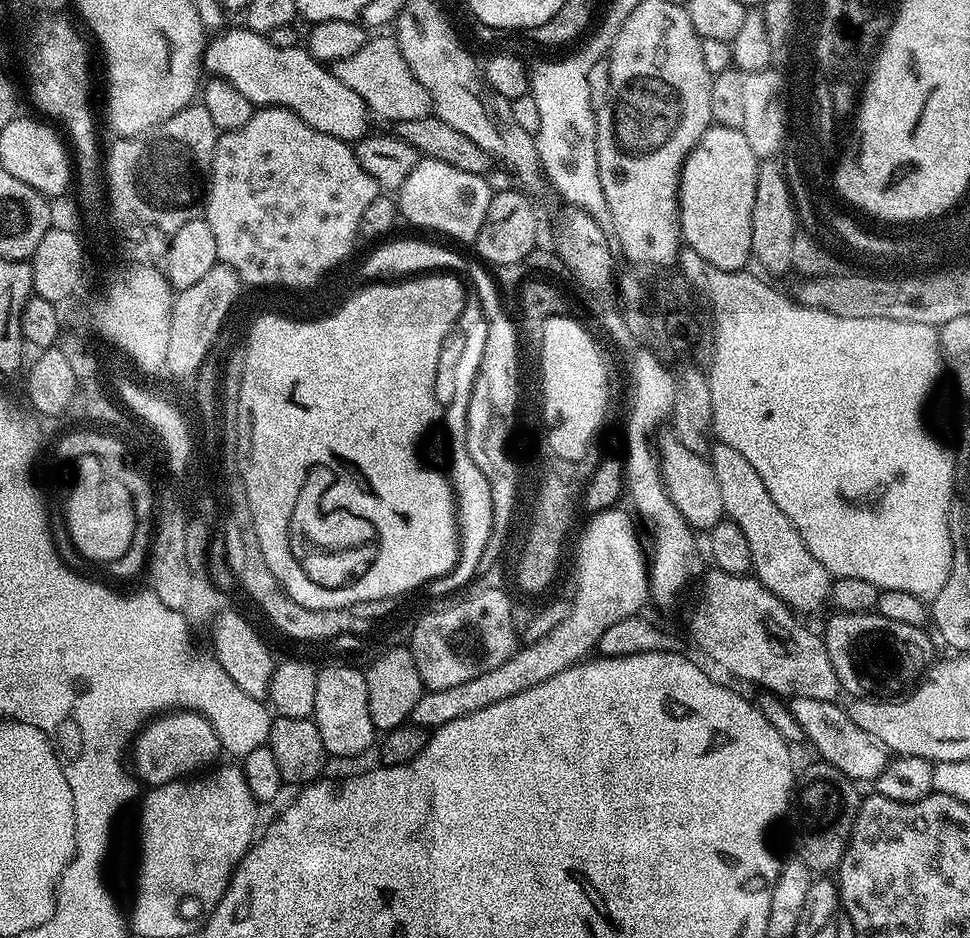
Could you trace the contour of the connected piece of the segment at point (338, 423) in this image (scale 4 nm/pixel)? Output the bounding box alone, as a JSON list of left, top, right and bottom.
[243,274,465,610]

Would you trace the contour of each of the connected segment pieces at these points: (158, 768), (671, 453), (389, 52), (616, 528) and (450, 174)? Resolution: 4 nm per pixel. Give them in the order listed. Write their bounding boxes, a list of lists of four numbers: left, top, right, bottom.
[[130,710,222,786],[658,431,726,534],[330,35,433,122],[411,506,650,730],[398,158,494,241]]

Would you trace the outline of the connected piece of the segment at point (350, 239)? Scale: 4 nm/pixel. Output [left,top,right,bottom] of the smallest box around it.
[202,106,382,284]

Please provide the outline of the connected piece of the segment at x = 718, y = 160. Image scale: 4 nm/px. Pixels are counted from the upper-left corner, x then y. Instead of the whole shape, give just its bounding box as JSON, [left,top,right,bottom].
[680,124,758,272]

